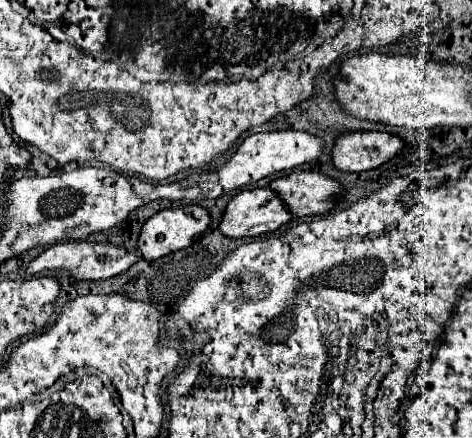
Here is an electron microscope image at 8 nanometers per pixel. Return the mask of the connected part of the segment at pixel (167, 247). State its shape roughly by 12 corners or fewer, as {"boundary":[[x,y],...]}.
{"boundary":[[201,206],[167,208],[143,224],[145,260],[187,248],[209,226]]}

